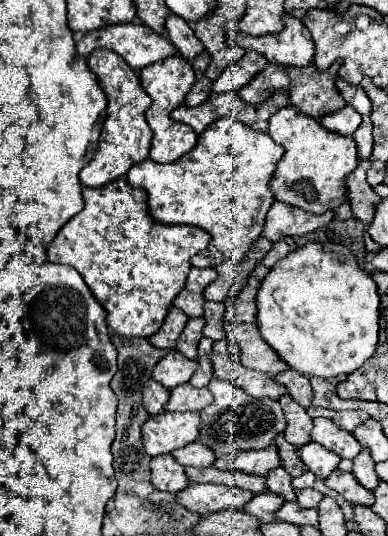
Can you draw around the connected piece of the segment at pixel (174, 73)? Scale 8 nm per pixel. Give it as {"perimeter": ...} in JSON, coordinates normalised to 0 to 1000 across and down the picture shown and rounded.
{"perimeter":[[[443,104],[443,108],[423,108],[412,116],[397,116],[387,123],[376,123],[361,134],[361,157],[371,164],[371,172],[392,183],[387,201],[376,205],[376,228],[392,239],[392,272],[387,272],[387,295],[397,302],[448,302],[464,291],[474,291],[479,284],[490,284],[500,276],[500,269],[510,265],[505,246],[469,228],[448,228],[438,220],[438,209],[459,198],[474,194],[474,179],[490,172],[495,157],[500,157],[500,131],[485,123],[485,116],[469,104]]]}

